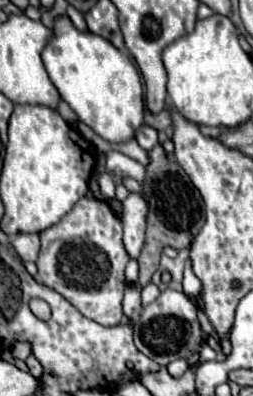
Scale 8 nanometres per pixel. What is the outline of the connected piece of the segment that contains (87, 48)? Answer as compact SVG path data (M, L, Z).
M69 17L57 19L53 39L43 49L43 63L63 101L75 111L79 121L89 125L105 141L131 141L135 139L137 129L145 125L141 77L131 59L103 37L77 31Z

